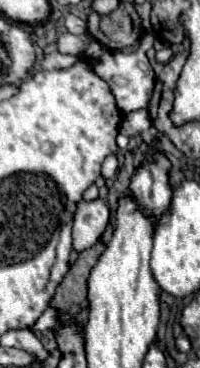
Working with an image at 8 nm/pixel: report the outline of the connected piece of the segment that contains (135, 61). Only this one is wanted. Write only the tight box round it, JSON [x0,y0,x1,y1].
[93,49,155,113]

